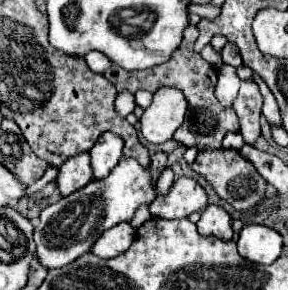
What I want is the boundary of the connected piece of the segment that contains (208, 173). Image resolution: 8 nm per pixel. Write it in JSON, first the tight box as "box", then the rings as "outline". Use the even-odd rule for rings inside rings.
{"box":[190,148,266,210],"outline":[[[222,148],[222,150],[214,150],[214,152],[200,152],[190,168],[196,174],[204,176],[210,182],[210,186],[216,190],[216,194],[236,210],[250,210],[252,206],[256,206],[264,198],[266,180],[236,150]]]}

